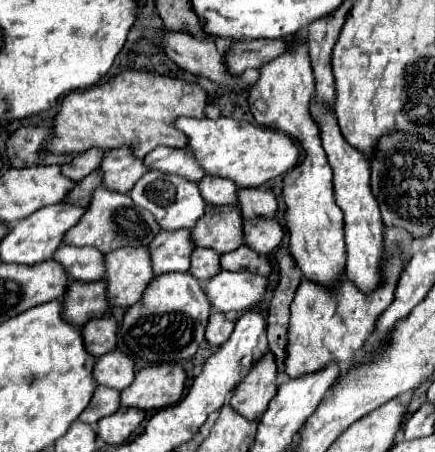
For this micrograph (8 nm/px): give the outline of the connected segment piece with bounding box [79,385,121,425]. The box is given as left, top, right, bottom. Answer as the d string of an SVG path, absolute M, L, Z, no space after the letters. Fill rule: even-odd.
M97 387L95 395L87 407L87 411L83 411L83 415L79 417L79 421L89 423L89 425L97 425L99 419L113 415L119 409L119 399L121 399L121 391L109 389L109 387Z

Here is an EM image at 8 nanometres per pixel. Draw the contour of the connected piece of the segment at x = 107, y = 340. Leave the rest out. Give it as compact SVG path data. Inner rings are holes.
M113 315L91 319L81 327L85 347L93 357L101 357L117 347L117 321Z

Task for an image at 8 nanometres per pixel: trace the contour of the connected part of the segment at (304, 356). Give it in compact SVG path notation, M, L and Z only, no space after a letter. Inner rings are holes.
M385 227L385 249L383 249L383 273L385 283L377 291L365 295L353 287L349 279L341 279L337 289L327 289L311 281L303 281L291 303L291 321L287 329L287 359L285 373L291 379L303 377L307 373L321 371L329 363L349 365L355 353L365 345L369 335L375 331L379 315L391 305L397 277L401 273L401 255L411 245L411 235L403 235L399 229Z

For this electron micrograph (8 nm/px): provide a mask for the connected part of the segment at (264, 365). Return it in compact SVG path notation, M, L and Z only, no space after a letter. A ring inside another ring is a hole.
M263 355L235 389L229 401L231 407L249 421L259 419L277 393L277 365L273 355Z

